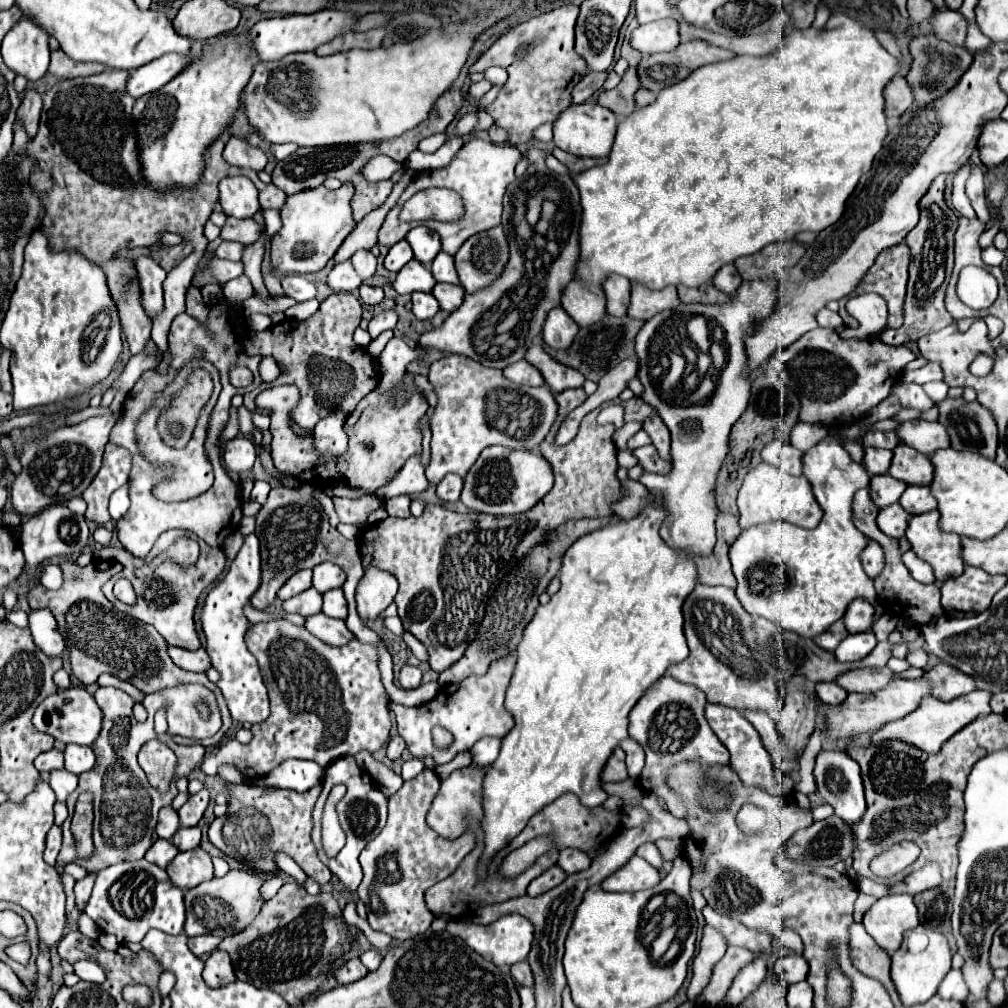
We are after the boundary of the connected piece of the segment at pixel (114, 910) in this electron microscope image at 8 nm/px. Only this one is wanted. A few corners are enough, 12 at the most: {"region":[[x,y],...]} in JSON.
{"region":[[146,860],[96,874],[86,914],[120,944],[184,930],[184,892]]}

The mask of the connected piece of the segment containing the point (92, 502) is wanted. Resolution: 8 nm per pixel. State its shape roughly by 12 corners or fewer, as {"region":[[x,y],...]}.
{"region":[[106,446],[100,472],[82,494],[88,520],[110,520],[108,498],[128,482],[126,448]]}

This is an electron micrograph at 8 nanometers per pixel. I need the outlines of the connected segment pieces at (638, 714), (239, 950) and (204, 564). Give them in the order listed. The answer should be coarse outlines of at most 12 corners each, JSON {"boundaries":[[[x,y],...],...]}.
{"boundaries":[[[660,678],[630,712],[646,752],[640,784],[676,762],[726,764],[702,690]],[[288,882],[224,938],[238,980],[296,1004],[348,952],[330,892]],[[202,540],[192,566],[164,560],[152,578],[130,580],[136,620],[170,646],[200,648],[198,596],[226,556]]]}

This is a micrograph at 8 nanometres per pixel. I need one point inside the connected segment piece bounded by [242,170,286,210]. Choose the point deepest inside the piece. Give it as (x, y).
(270, 197)

